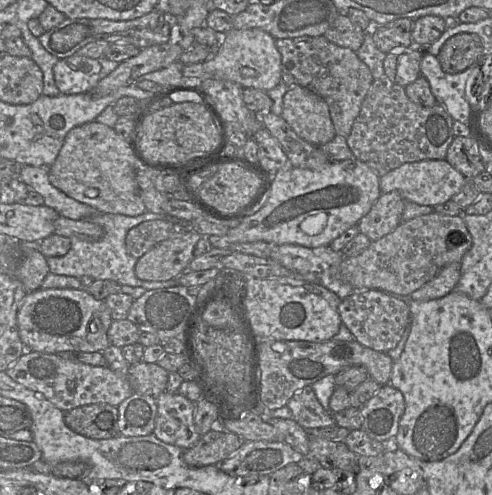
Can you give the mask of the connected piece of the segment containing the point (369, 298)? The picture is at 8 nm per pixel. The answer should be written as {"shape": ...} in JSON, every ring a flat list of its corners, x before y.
{"shape":[[355,290,341,300,338,312,351,334,361,345,378,352,386,353,399,343,411,313,408,303,380,290]]}

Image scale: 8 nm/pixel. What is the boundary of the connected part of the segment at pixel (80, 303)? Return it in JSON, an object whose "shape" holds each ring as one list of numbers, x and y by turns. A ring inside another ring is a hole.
{"shape":[[85,288,38,289,29,292,17,315,19,335,26,349,43,353,102,352,110,345,107,333,112,322,105,300,95,299]]}

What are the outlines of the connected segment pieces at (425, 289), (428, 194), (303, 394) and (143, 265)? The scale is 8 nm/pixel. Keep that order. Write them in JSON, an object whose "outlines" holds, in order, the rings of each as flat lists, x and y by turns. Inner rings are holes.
{"outlines":[[[453,262,445,266,433,279,414,291,409,297,412,300,428,301,447,295,455,289,460,278,460,269,460,262]],[[445,159,422,160,404,163,381,176,379,187,382,194,397,191,405,201,435,207,451,200,461,190,465,180,463,174,453,168]],[[311,386,295,393,286,406,293,413,293,420,307,431,336,425,332,413,322,407]],[[188,230,182,236,176,236,156,244,140,257,135,264,135,275,143,281,166,281,178,278,194,258,194,248,201,238,201,235,194,230]]]}

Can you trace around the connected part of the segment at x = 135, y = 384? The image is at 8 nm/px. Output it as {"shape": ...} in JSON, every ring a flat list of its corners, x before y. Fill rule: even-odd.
{"shape":[[139,362,129,366,128,380,134,393,157,397,166,390,169,372,158,363]]}

